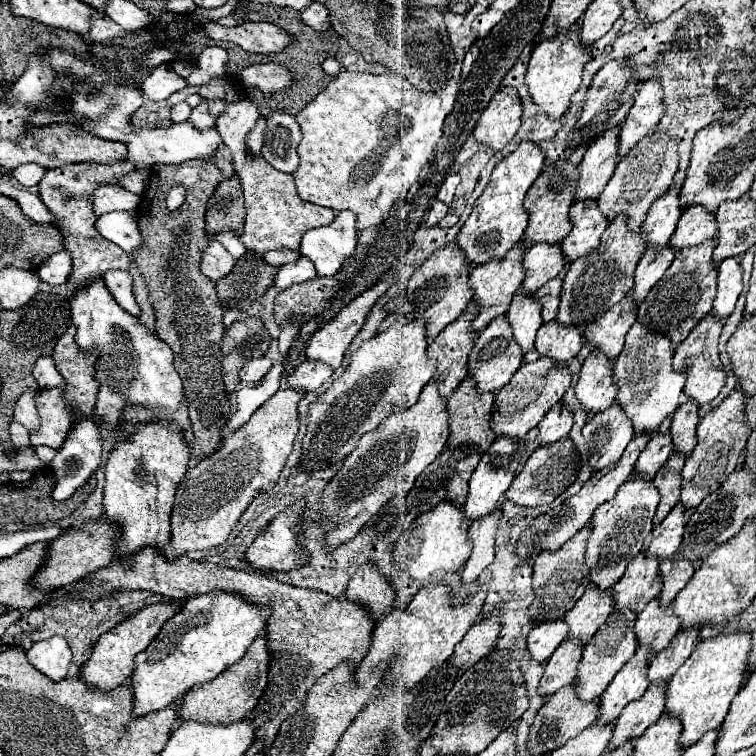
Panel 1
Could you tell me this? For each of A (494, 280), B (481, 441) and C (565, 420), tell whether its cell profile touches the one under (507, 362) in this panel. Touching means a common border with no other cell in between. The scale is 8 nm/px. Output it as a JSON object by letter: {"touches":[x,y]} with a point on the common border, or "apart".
{"A":{"touches":[490,322]},"B":{"touches":[478,390]},"C":"apart"}

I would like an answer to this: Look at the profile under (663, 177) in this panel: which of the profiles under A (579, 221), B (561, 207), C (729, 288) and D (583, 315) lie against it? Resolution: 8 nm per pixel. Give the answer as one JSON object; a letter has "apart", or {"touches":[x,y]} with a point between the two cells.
{"A":{"touches":[601,212]},"B":"apart","C":"apart","D":{"touches":[626,221]}}

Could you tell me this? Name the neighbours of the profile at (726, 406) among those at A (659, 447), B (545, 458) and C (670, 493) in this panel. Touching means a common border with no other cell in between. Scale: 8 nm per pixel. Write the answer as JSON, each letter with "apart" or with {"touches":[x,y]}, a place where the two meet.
{"A":"apart","B":"apart","C":{"touches":[681,479]}}

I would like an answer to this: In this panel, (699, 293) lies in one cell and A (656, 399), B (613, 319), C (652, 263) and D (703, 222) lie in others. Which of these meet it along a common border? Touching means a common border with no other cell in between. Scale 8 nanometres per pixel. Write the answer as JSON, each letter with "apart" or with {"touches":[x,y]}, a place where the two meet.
{"A":{"touches":[657,332]},"B":{"touches":[635,313]},"C":{"touches":[658,280]},"D":{"touches":[694,245]}}

